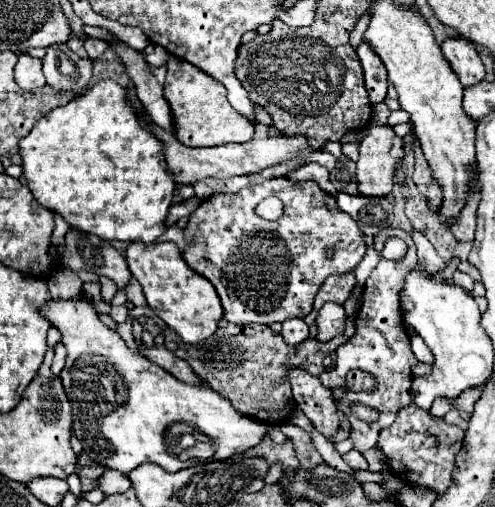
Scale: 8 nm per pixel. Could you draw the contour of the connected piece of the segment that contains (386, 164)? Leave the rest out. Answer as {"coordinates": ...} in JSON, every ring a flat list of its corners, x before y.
{"coordinates":[[367,126,363,134,357,160,359,194,387,196,393,188,395,162,403,152,403,142,391,126]]}

